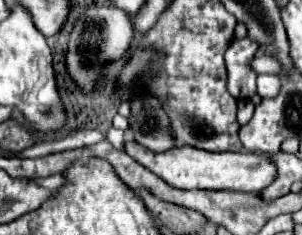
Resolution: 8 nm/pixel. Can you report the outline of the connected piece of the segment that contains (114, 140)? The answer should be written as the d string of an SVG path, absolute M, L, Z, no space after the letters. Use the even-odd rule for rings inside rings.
M110 127L108 133L106 133L106 139L108 139L116 149L122 149L122 145L124 145L124 141L126 141L126 133L120 131L120 129L116 129L116 127Z

